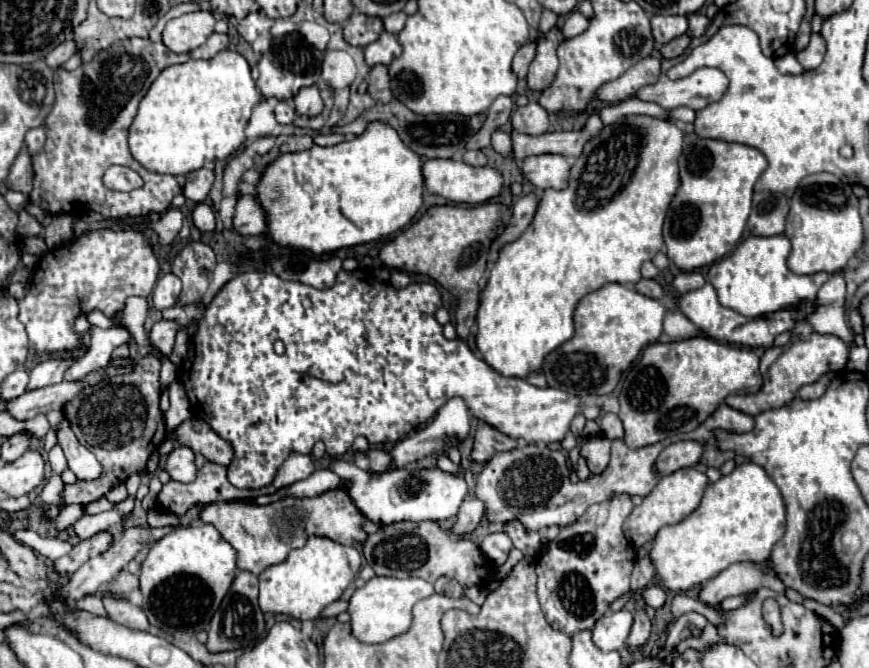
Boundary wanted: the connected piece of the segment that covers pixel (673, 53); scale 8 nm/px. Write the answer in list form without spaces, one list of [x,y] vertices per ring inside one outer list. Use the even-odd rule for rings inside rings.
[[[684,34],[684,36],[678,36],[676,40],[672,40],[672,42],[664,44],[664,46],[660,48],[662,58],[670,60],[670,58],[678,58],[678,56],[682,56],[682,54],[684,54],[684,50],[690,46],[690,40],[692,40],[692,38],[690,38],[688,34]]]

